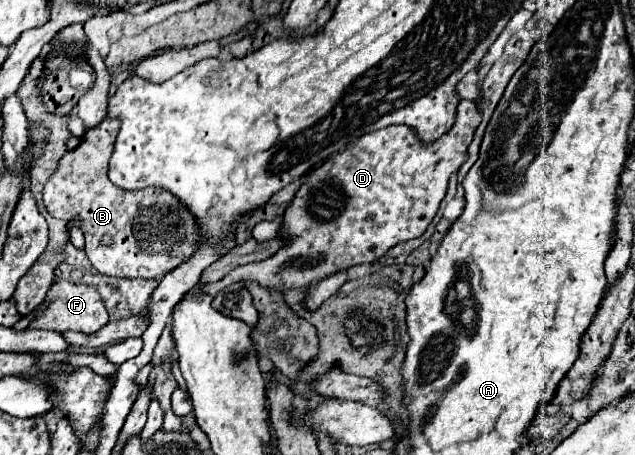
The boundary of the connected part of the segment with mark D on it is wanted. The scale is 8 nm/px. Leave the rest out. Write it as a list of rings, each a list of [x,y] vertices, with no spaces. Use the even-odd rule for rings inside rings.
[[[461,100],[457,108],[457,120],[451,132],[447,132],[447,136],[441,136],[439,142],[423,144],[415,136],[415,132],[407,126],[387,126],[387,128],[361,136],[351,146],[351,152],[349,150],[339,152],[337,156],[331,156],[323,166],[309,172],[307,182],[299,188],[291,206],[285,210],[281,232],[291,234],[291,240],[275,256],[263,262],[239,266],[231,270],[223,280],[203,286],[201,292],[215,296],[227,284],[243,282],[243,280],[255,280],[265,288],[279,288],[279,290],[301,288],[305,284],[319,282],[351,266],[357,266],[363,262],[377,262],[395,244],[411,240],[411,238],[419,238],[431,224],[433,216],[437,214],[437,208],[441,200],[445,198],[447,182],[451,174],[457,172],[461,164],[465,162],[467,146],[471,144],[479,122],[481,122],[481,112],[477,104],[469,100]]]

